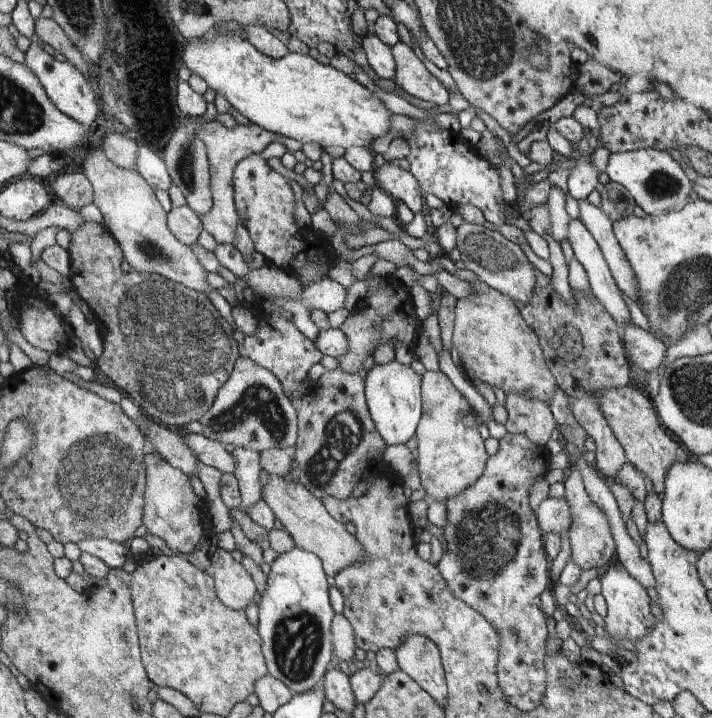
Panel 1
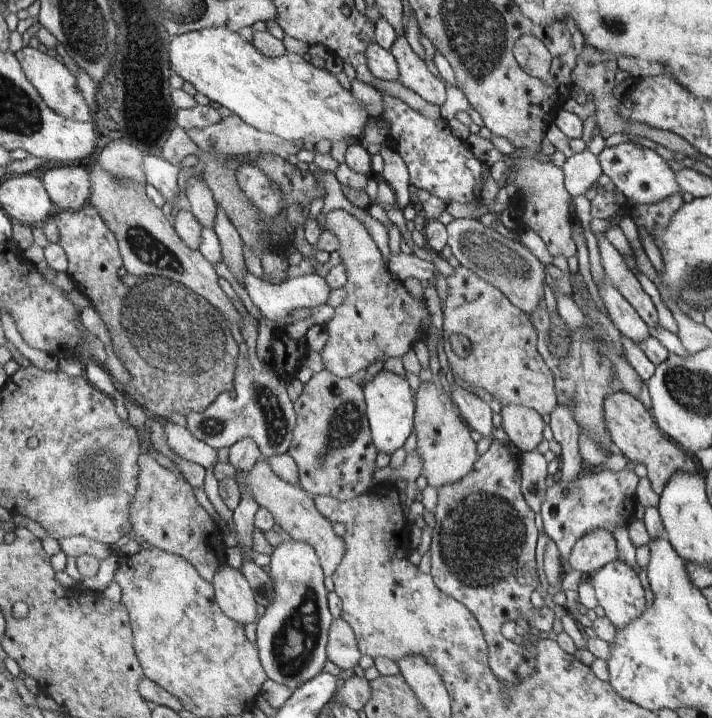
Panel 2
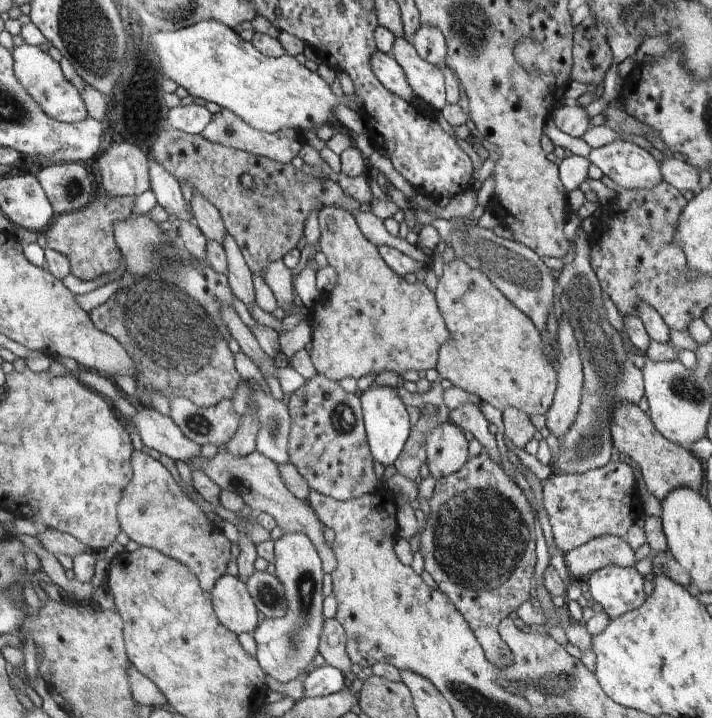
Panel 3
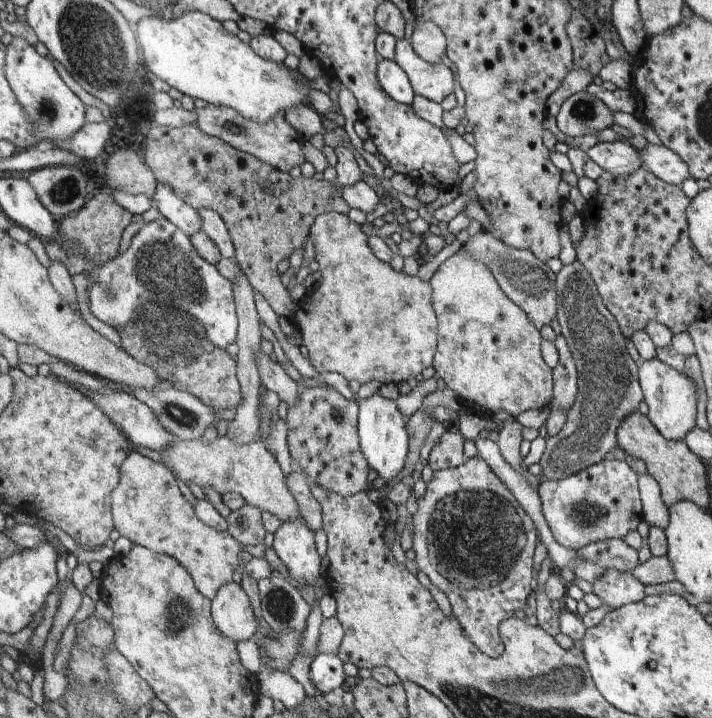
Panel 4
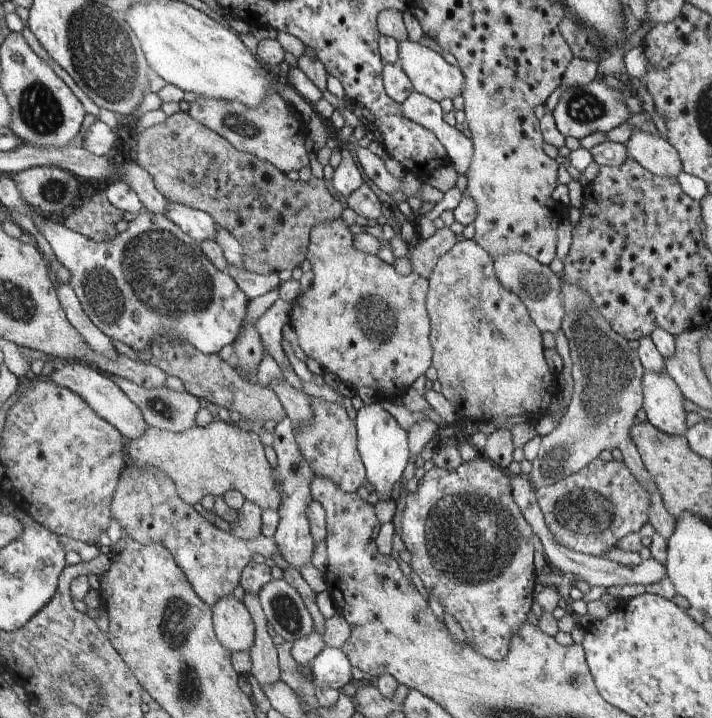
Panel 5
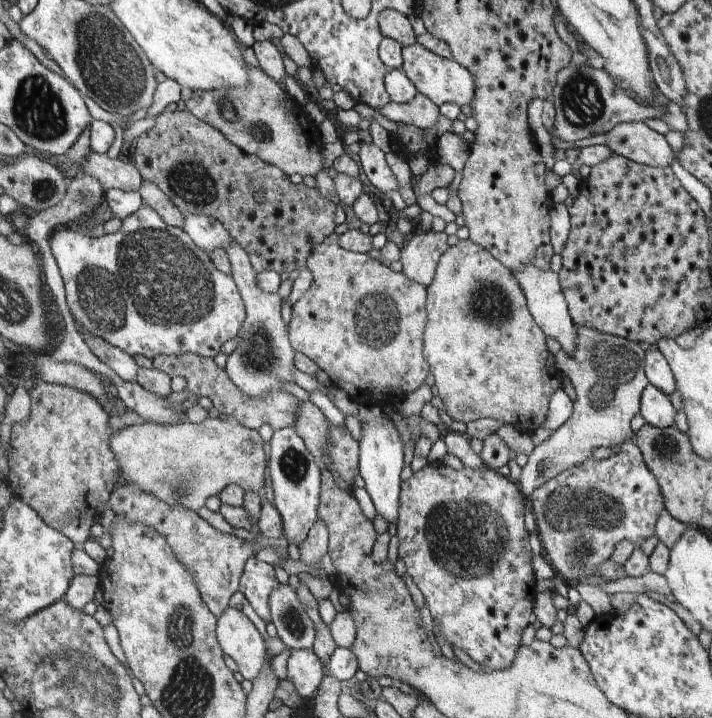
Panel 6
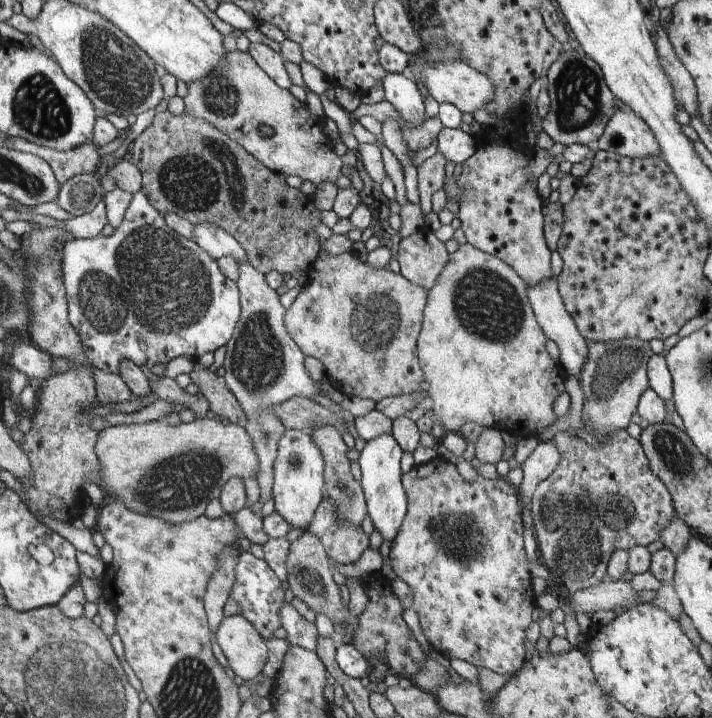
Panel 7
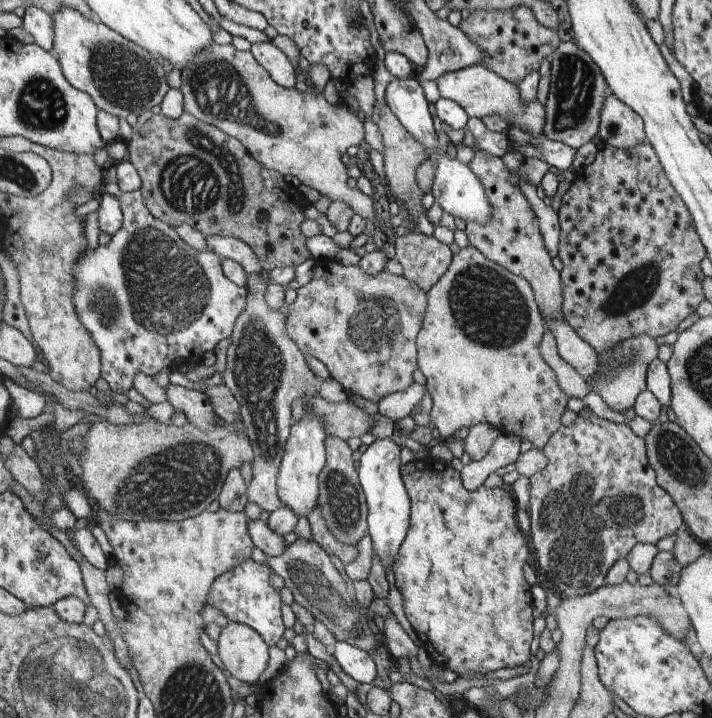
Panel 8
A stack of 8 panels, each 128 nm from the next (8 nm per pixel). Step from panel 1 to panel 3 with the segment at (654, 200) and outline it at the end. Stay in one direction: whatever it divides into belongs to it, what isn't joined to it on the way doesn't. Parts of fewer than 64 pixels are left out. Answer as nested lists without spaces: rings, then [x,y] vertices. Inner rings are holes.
[[[615,140],[612,144],[592,149],[588,158],[622,188],[652,189],[664,182],[655,157],[628,141]]]

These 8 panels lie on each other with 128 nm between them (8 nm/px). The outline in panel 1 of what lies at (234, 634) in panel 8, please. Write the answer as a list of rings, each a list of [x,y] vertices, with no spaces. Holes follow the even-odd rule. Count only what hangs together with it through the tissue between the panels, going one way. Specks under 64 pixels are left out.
[[[219,548],[212,558],[216,591],[224,606],[232,610],[246,610],[253,602],[258,588],[242,563],[232,558],[231,552]]]

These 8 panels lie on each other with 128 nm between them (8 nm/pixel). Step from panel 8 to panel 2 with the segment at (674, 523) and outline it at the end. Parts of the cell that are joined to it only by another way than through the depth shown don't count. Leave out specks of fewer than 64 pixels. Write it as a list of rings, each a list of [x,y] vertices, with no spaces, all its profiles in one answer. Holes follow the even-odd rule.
[[[607,468],[598,474],[582,474],[566,487],[557,479],[554,486],[547,488],[540,513],[545,533],[558,547],[562,560],[562,576],[573,570],[568,560],[576,541],[583,534],[595,528],[605,528],[613,534],[613,530],[618,525],[628,527],[629,523],[635,519],[632,514],[636,512],[636,485],[639,479],[634,471],[625,469],[614,472]]]

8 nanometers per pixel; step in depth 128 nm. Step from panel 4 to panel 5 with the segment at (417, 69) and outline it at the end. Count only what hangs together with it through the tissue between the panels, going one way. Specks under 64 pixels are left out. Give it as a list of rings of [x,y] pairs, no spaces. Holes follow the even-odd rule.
[[[406,39],[398,42],[398,64],[411,78],[414,90],[439,103],[462,95],[465,76],[436,51],[419,42]]]

